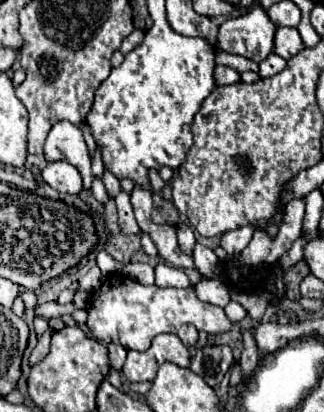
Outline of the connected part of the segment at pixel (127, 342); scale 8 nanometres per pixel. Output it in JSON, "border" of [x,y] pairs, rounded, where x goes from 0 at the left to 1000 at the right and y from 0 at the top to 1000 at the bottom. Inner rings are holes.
{"border":[[[389,667],[333,672],[302,706],[284,711],[272,745],[272,794],[296,823],[321,833],[370,833],[383,847],[451,852],[494,808],[543,808],[562,789],[599,789],[611,803],[691,808],[716,799],[716,779],[685,745],[611,731],[593,701],[494,701],[438,692]]]}

